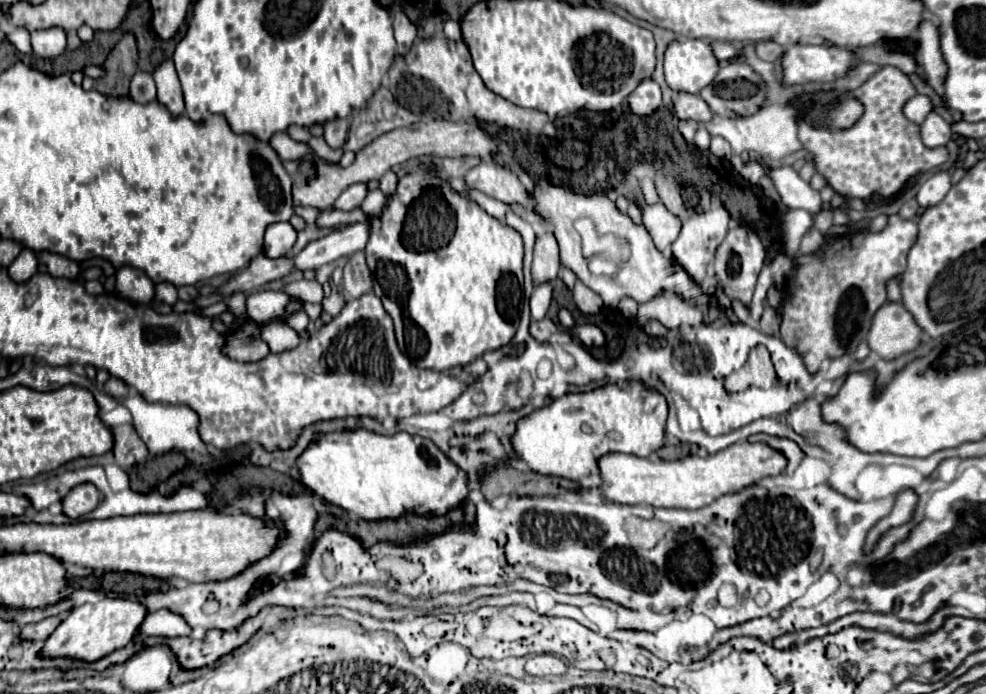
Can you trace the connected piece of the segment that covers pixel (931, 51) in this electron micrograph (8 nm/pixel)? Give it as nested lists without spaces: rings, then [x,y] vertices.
[[[924,19],[918,29],[918,41],[920,41],[920,65],[924,67],[928,83],[934,87],[936,93],[944,95],[944,79],[948,73],[948,67],[944,63],[942,51],[940,51],[940,33],[932,25],[930,19]]]

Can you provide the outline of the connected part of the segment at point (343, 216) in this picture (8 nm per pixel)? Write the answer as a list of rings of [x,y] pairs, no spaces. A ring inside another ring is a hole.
[[[324,209],[318,213],[316,217],[316,227],[328,227],[328,229],[334,229],[334,227],[342,227],[342,225],[350,225],[350,223],[356,223],[356,221],[364,221],[364,213],[360,209],[354,209],[352,213],[346,213],[346,211],[336,211],[336,209]]]

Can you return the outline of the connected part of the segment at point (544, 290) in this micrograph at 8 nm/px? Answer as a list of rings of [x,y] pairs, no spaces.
[[[544,283],[544,285],[534,287],[534,295],[532,295],[532,299],[530,299],[532,319],[536,319],[536,321],[544,319],[546,313],[548,313],[550,301],[552,301],[552,285],[550,285],[550,283]]]

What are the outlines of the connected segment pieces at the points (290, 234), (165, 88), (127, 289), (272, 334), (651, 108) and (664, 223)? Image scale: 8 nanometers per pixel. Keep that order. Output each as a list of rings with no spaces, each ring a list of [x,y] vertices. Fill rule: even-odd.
[[[274,223],[268,227],[264,237],[264,255],[270,259],[278,259],[290,253],[296,241],[296,231],[290,223]]]
[[[164,61],[154,71],[154,81],[156,81],[156,89],[158,89],[156,101],[162,103],[164,107],[168,107],[168,111],[172,111],[172,115],[182,115],[184,99],[182,99],[182,89],[180,89],[180,81],[178,81],[174,63]]]
[[[124,265],[116,271],[116,289],[124,297],[134,299],[138,303],[148,303],[154,299],[154,283],[148,279],[148,275],[144,275],[144,271],[136,267]]]
[[[274,319],[270,325],[262,325],[262,339],[270,345],[272,353],[290,351],[300,343],[300,335],[280,319]]]
[[[644,79],[630,95],[628,95],[630,109],[636,115],[650,115],[662,105],[660,85],[654,79]]]
[[[662,203],[646,205],[642,209],[642,219],[644,219],[646,231],[652,235],[654,245],[662,253],[668,253],[670,245],[676,241],[676,237],[680,233],[680,227],[682,227],[680,219],[676,215],[672,215]]]

